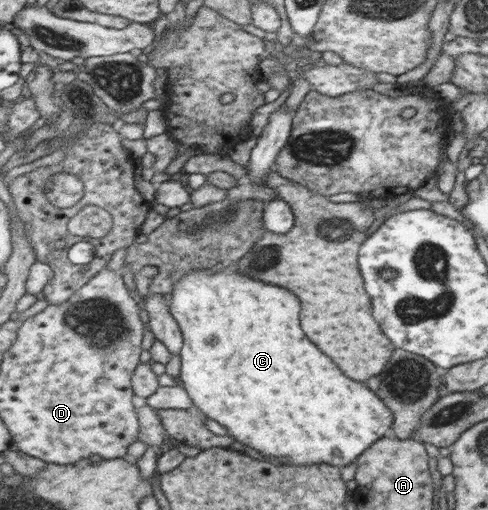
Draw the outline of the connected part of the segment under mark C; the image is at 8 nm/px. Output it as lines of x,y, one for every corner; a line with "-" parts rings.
232,265
226,266
226,269
224,269
224,266
218,270
214,269
214,272
211,272
209,268
192,270
184,274
173,285
171,293
172,299
167,306
170,315
176,320
181,330
183,338
183,346
179,354
182,387
190,395
193,409
202,411
207,418
226,427
228,434
232,435
234,440
251,446
264,456
271,457
271,460
274,460
273,462
276,464
317,466
320,463
326,463
343,468
347,464
354,462
374,442
390,434
391,426
394,422
392,410
380,400
380,397
374,391
366,388
364,386
365,383
355,382
348,376
344,376
342,370
304,336
304,332
300,328
300,320
298,320
300,300
290,290
280,288
280,286
272,286
272,284
264,284
260,280
252,280
250,276
245,276
245,274
234,270

